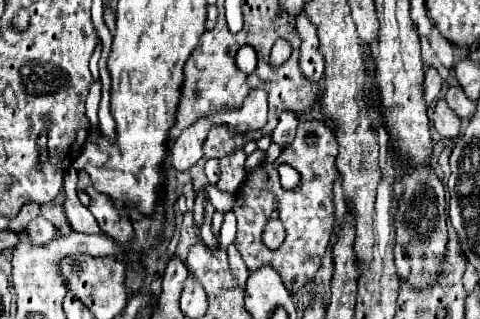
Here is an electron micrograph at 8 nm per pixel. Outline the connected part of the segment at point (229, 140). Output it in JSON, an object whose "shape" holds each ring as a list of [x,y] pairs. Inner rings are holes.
{"shape":[[[212,128],[208,138],[206,138],[206,142],[204,142],[204,158],[220,160],[220,158],[244,148],[244,144],[248,140],[258,140],[258,138],[266,136],[266,134],[260,134],[260,132],[264,132],[264,128],[256,130],[256,132],[248,132],[246,136],[238,136],[236,138],[236,136],[230,136],[224,128],[218,128],[218,130]]]}

